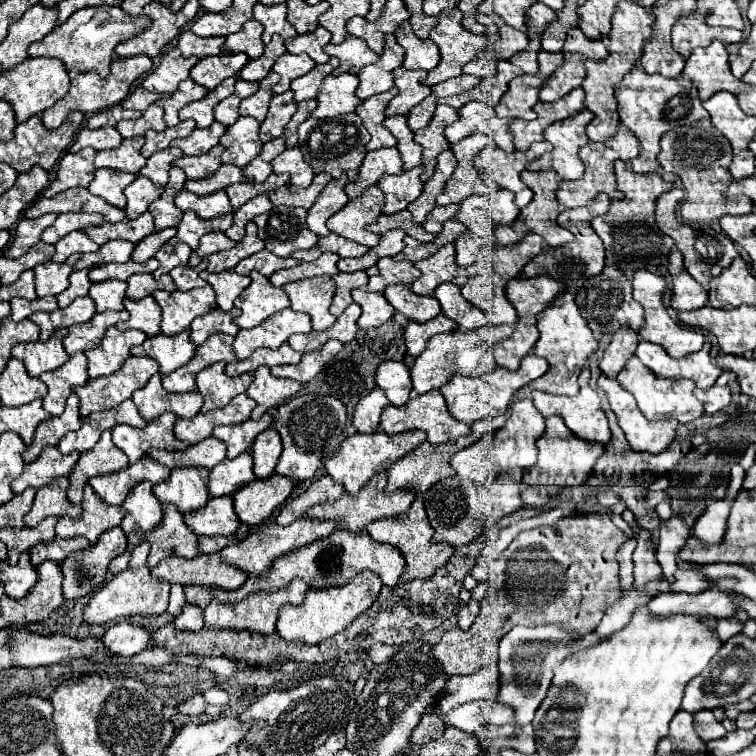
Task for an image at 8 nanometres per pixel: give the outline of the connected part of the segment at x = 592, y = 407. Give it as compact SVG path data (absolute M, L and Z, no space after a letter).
M583 368L581 376L579 376L579 386L581 386L581 390L579 390L577 396L567 398L567 396L547 396L547 394L543 394L543 392L533 392L533 404L535 404L535 408L539 410L539 414L541 414L543 418L549 418L549 416L553 416L553 414L555 414L555 416L561 416L563 422L565 422L565 426L567 426L575 436L579 436L579 438L583 438L583 440L587 440L587 442L599 442L599 444L605 446L605 444L611 440L611 430L609 430L607 418L605 418L605 414L603 414L603 410L601 410L599 396L597 396L597 394L591 390L591 386L589 386L589 378L591 378L589 368Z

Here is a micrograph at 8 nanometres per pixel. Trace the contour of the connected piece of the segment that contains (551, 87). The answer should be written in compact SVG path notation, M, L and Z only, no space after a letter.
M573 28L567 34L563 56L565 64L541 88L541 102L555 102L579 88L585 80L585 60L605 60L607 48L603 42L589 40L579 28Z

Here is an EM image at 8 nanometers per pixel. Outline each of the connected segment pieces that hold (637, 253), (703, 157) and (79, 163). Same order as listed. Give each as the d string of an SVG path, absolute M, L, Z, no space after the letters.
M615 162L615 176L617 176L617 190L625 194L623 200L611 204L609 212L597 216L593 220L593 230L603 240L607 250L607 264L619 268L627 278L631 278L637 270L651 270L653 274L661 276L661 266L667 266L667 258L671 248L675 246L669 236L665 236L655 222L655 204L657 198L671 190L673 184L665 182L659 174L635 174L627 168L625 162Z
M709 120L673 128L661 138L659 144L659 164L665 172L675 172L685 186L687 198L681 204L681 216L685 222L713 222L727 214L751 214L755 210L755 204L747 196L725 196L727 186L733 182L729 172L733 150L729 140L717 128L713 128Z
M85 148L77 154L67 152L57 166L57 178L55 182L45 190L47 198L57 196L59 192L67 190L67 188L75 188L75 186L83 186L87 188L95 176L95 166L93 166L93 158L95 158L95 150L93 148Z

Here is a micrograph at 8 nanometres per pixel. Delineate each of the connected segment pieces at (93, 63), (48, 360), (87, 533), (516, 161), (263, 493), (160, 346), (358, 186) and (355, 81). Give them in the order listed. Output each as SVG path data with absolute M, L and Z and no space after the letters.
M91 6L91 8L83 8L75 12L65 24L57 26L41 42L31 44L29 56L31 58L39 58L39 56L57 58L65 64L65 68L71 74L97 72L101 78L107 78L115 46L125 40L131 40L133 36L147 30L149 26L151 26L151 20L147 20L147 16L127 16L117 6Z
M59 328L47 342L17 344L11 354L23 360L29 376L39 376L43 372L57 370L69 360L69 354L63 348L63 336L68 333L68 328Z
M87 484L85 494L83 494L83 514L79 520L67 520L59 518L57 522L57 536L59 538L75 538L75 536L85 536L91 544L97 542L97 538L109 530L121 524L123 520L123 510L121 506L109 506L95 496L93 488Z
M547 140L533 144L527 152L511 152L505 154L503 150L493 150L493 160L489 162L489 176L493 182L497 182L501 188L507 188L515 194L515 206L521 210L533 200L533 192L521 182L521 172L525 170L529 160L535 160L551 150L551 144Z
M273 474L267 480L253 480L233 494L235 512L245 524L261 524L279 508L293 492L293 482L287 476Z
M185 330L185 332L171 336L171 338L163 336L163 334L147 338L141 346L133 346L131 354L157 360L161 366L161 374L167 376L175 368L185 366L193 358L195 348L197 346L189 340L189 330Z
M383 148L367 152L361 168L359 168L359 180L345 186L347 196L353 200L361 192L365 192L369 186L375 186L383 174L399 174L403 172L401 156L397 148Z
M339 74L339 76L327 76L323 80L323 88L317 96L317 108L313 110L313 118L335 118L341 114L355 112L355 108L361 104L361 100L355 96L355 90L359 86L359 78L351 74Z

